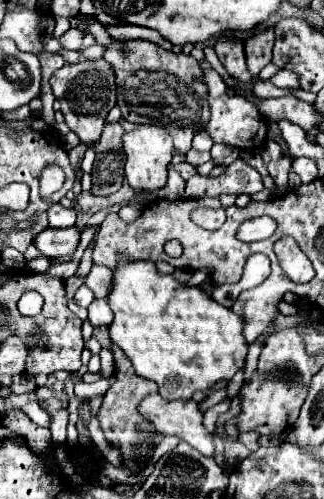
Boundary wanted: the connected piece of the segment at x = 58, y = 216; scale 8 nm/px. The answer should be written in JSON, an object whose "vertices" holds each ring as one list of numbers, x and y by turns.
{"vertices":[[53,204,49,208,49,226,51,228,71,228,71,226,75,226,75,210,63,208,61,204]]}

